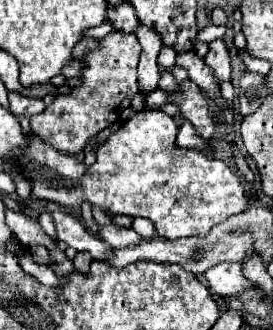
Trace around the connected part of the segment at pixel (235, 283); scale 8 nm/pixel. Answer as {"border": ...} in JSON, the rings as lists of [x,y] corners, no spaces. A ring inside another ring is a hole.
{"border":[[[219,263],[205,273],[209,281],[209,291],[215,297],[235,295],[251,287],[251,281],[243,275],[241,263]]]}

